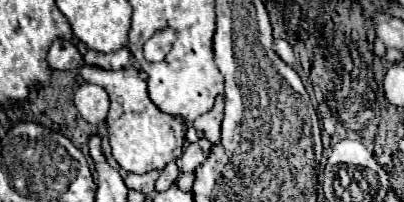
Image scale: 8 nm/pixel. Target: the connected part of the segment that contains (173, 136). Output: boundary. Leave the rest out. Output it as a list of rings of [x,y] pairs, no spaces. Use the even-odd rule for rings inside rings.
[[[69,40],[53,42],[47,62],[51,70],[79,70],[85,82],[103,86],[111,98],[111,110],[107,116],[107,132],[113,148],[113,158],[119,166],[133,174],[145,174],[155,168],[165,168],[169,162],[177,160],[183,152],[185,142],[185,126],[183,120],[171,114],[157,110],[147,94],[147,74],[139,68],[123,68],[123,70],[101,70],[99,66],[85,64],[77,46]]]

